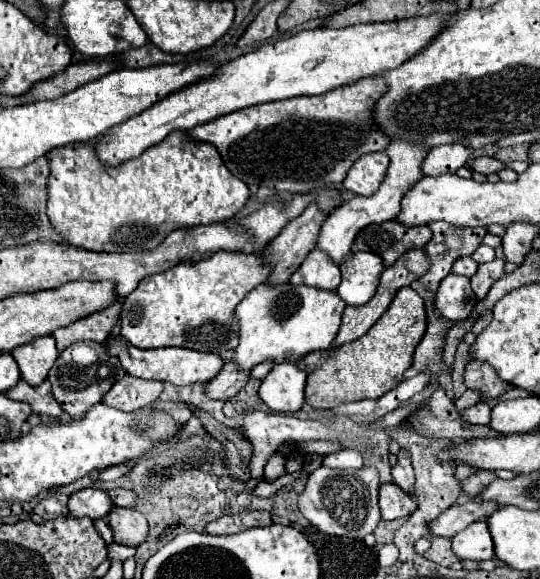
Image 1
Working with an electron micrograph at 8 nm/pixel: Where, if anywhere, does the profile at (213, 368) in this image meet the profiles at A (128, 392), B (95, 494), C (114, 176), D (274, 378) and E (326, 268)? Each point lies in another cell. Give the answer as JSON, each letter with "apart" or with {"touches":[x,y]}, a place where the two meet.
{"A":{"touches":[144,378]},"B":"apart","C":"apart","D":"apart","E":"apart"}

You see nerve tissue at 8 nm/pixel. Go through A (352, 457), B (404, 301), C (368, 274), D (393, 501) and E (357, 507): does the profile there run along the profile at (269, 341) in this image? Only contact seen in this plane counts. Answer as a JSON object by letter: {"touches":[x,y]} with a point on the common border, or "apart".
{"A":"apart","B":{"touches":[315,352]},"C":{"touches":[340,298]},"D":"apart","E":"apart"}

